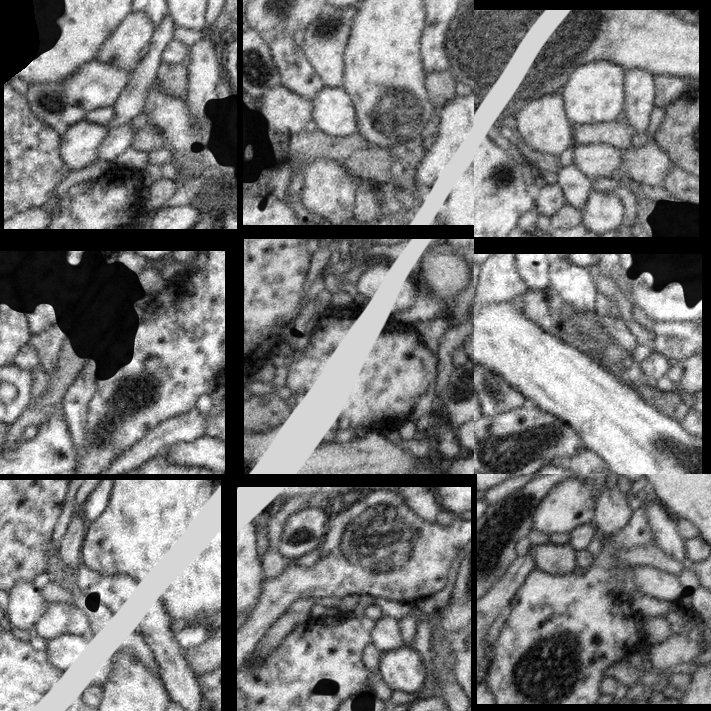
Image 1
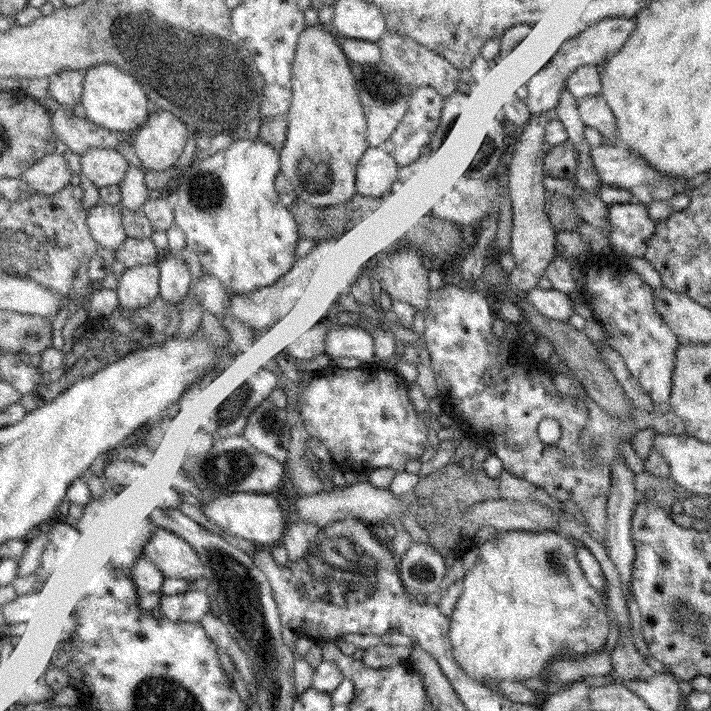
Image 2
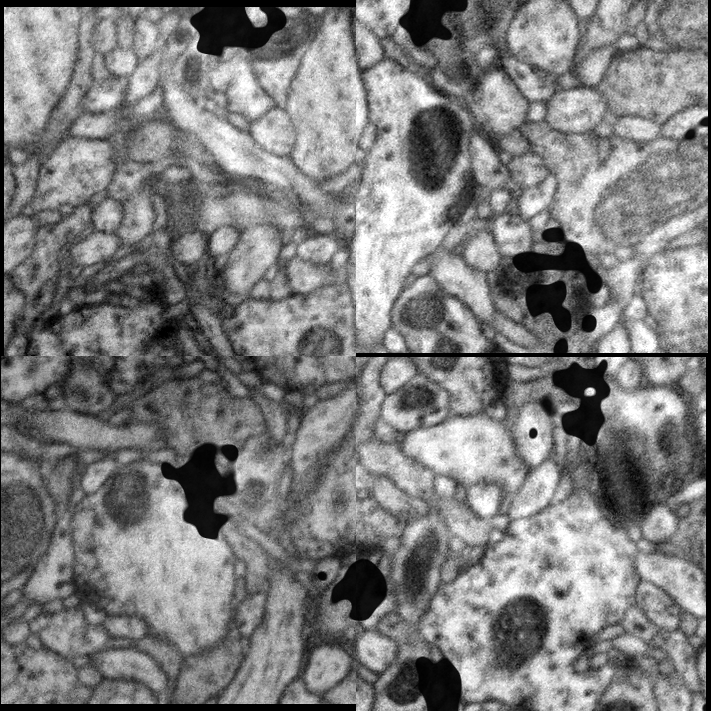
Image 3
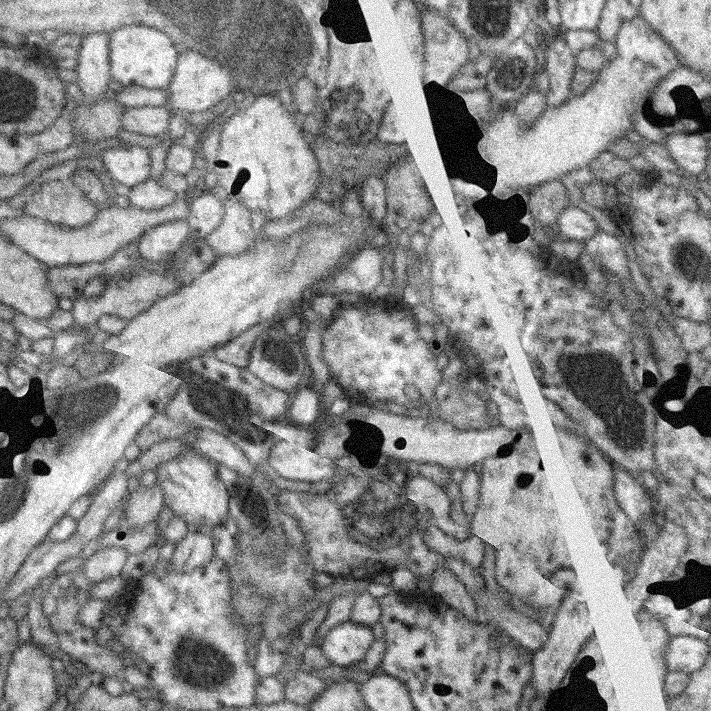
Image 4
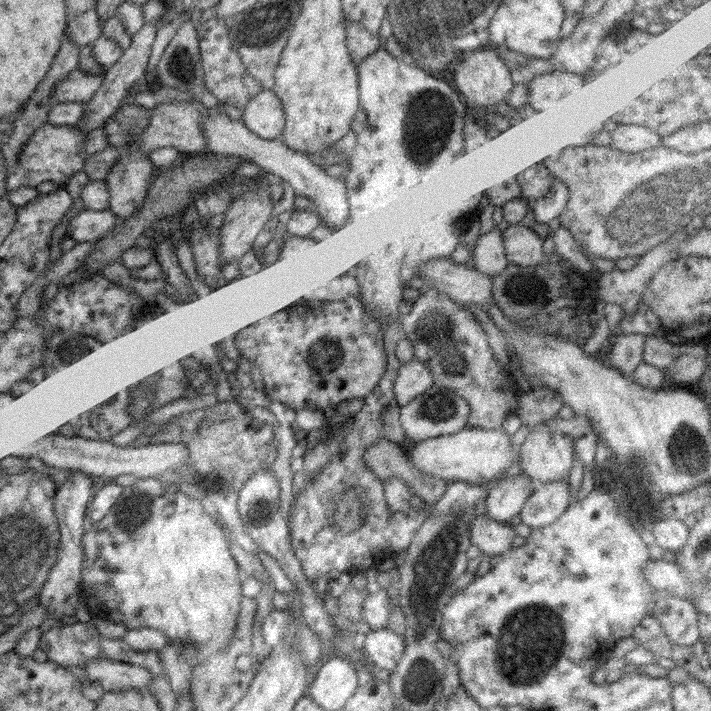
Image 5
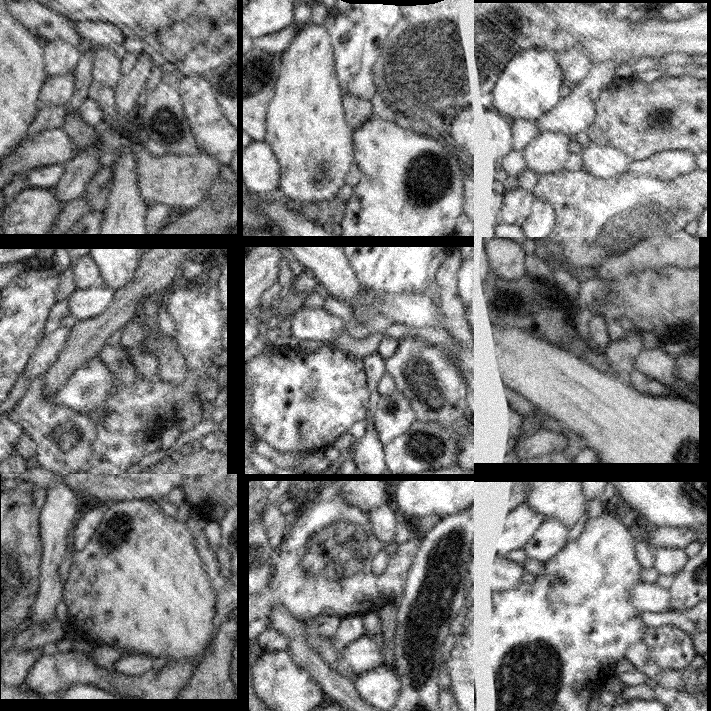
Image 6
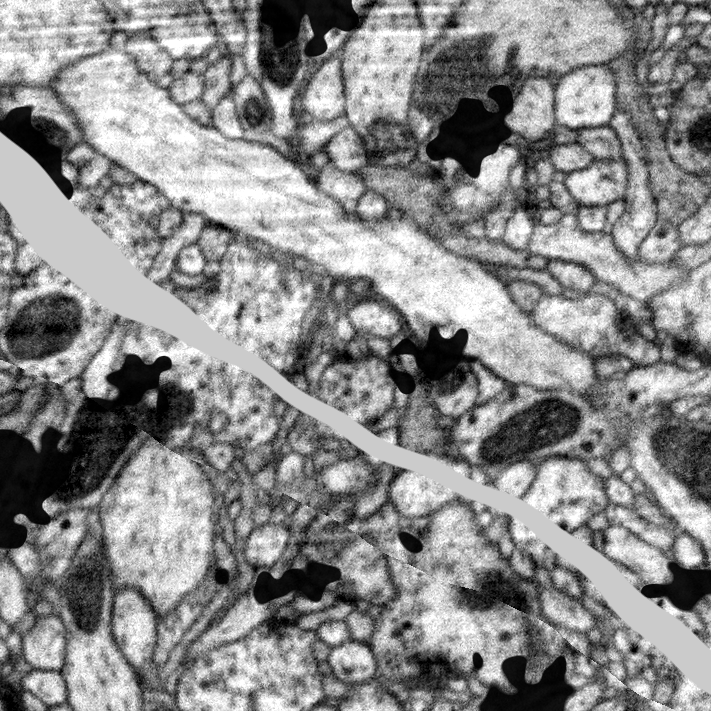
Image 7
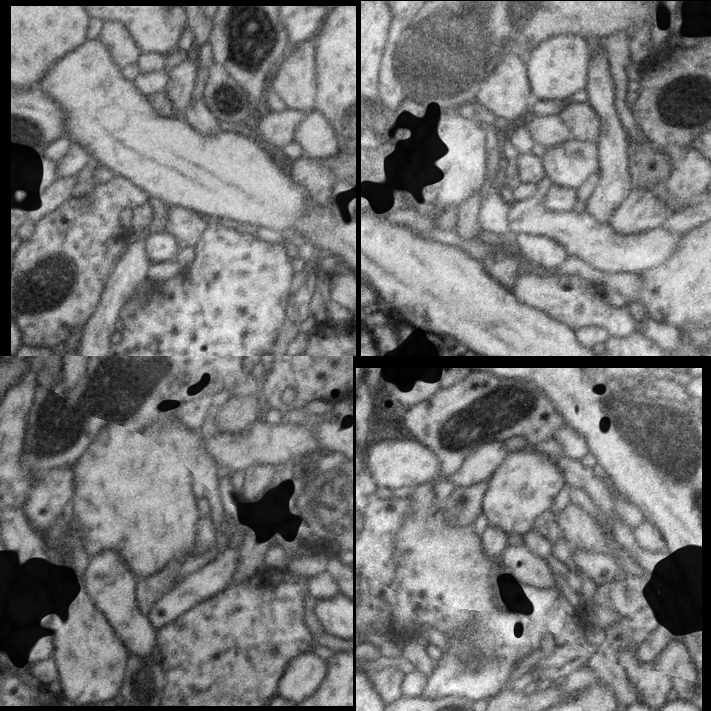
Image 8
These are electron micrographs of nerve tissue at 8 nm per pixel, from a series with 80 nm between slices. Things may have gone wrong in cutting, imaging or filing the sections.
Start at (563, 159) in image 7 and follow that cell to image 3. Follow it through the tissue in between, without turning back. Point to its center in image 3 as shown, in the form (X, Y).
(580, 110)

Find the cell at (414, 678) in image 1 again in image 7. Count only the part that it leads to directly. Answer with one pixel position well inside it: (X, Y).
(351, 661)

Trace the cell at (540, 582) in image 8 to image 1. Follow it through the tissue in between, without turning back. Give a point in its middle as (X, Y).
(559, 560)

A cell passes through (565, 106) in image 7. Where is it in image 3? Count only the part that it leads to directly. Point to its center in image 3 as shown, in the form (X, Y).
(544, 33)

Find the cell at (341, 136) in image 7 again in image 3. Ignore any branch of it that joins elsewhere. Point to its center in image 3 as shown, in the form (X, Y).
(274, 132)

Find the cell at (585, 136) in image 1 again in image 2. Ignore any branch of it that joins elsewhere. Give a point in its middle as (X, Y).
(78, 135)

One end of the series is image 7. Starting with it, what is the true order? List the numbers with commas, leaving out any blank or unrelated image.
7, 8, 4, 1, 2, 6, 5, 3

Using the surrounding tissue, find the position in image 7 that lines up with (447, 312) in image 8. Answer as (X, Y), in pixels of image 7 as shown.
(473, 336)

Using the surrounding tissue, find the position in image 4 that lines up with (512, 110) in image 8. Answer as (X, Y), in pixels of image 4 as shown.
(194, 101)

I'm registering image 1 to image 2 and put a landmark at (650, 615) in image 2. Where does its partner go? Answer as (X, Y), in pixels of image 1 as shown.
(44, 535)

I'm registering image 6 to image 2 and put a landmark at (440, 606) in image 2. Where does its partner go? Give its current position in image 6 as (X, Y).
(221, 572)

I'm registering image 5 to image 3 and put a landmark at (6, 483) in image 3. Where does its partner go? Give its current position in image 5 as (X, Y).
(16, 508)

